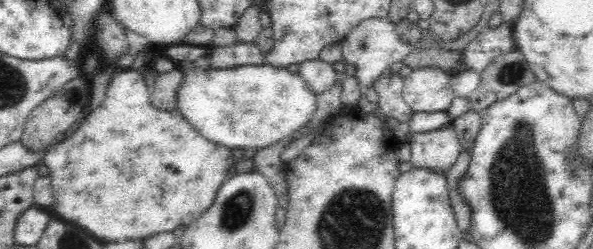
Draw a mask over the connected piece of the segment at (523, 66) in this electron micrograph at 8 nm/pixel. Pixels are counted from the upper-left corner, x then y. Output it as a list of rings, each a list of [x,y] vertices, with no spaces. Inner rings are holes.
[[[514,50],[499,57],[488,66],[484,73],[480,73],[482,82],[472,96],[469,108],[483,111],[490,103],[508,98],[526,84],[532,84],[537,78],[523,54]]]

